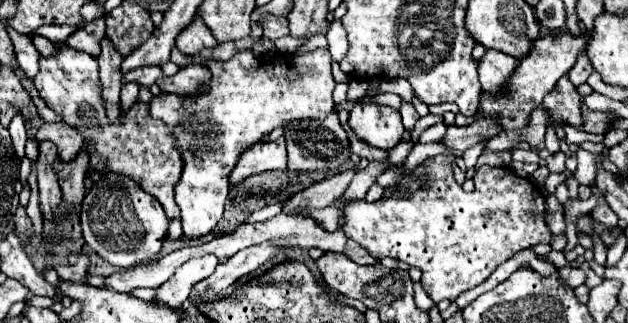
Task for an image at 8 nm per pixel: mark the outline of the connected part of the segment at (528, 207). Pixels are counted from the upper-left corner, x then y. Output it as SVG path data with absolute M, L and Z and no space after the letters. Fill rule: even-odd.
M446 152L428 158L424 166L418 166L416 174L420 176L420 182L428 180L428 188L414 192L410 198L400 198L398 194L392 194L390 198L376 200L372 204L364 200L352 202L346 204L346 208L342 210L342 228L372 256L392 256L422 270L422 286L430 294L434 304L438 304L444 298L454 302L460 292L482 284L496 270L496 266L512 258L516 252L534 244L550 244L552 240L552 232L546 226L544 198L532 182L528 182L522 176L516 176L512 170L504 166L482 166L474 174L474 192L464 192L462 186L454 180L452 160L454 154Z

